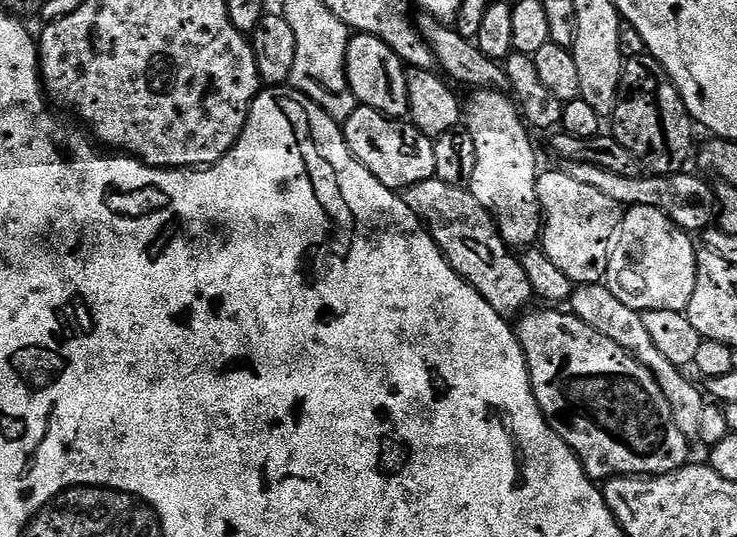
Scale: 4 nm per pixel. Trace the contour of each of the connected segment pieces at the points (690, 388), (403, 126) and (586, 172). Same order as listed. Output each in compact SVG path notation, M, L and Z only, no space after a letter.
M604 282L573 287L570 311L579 320L586 322L586 326L598 330L598 334L606 334L606 338L610 338L610 342L618 342L618 346L625 348L638 362L642 362L642 366L646 366L652 371L662 394L666 394L666 402L670 402L677 433L685 441L699 441L700 419L702 419L706 397L680 373L683 372L681 365L670 362L665 355L658 351L658 346L654 346L654 341L646 330L643 315L635 312L630 306L626 306L626 302L614 298L614 294Z
M357 106L354 114L350 114L350 118L343 121L342 131L344 140L348 143L348 148L354 154L354 158L362 162L362 166L366 166L366 170L370 170L370 174L374 174L374 178L382 182L382 186L393 190L403 190L435 177L433 137L422 134L422 130L418 130L416 125L407 119L393 118L373 108Z
M567 162L562 171L570 174L570 178L578 178L578 182L586 182L586 186L594 186L606 198L610 198L618 206L654 206L662 210L673 220L678 227L689 234L700 234L713 227L718 216L716 207L716 194L713 185L691 176L688 170L673 172L670 176L657 176L655 174L633 174L623 176L614 174L614 170L602 170L602 166L590 166L582 162Z

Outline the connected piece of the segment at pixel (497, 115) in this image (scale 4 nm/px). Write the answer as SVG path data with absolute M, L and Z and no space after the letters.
M477 87L473 96L466 100L462 108L462 120L468 129L470 138L474 138L474 174L470 191L474 198L485 210L490 213L492 219L500 225L502 238L513 250L524 250L535 245L542 236L542 213L540 211L540 199L536 193L536 148L532 145L530 129L519 107L514 103L511 95L503 91L496 91L493 87Z

